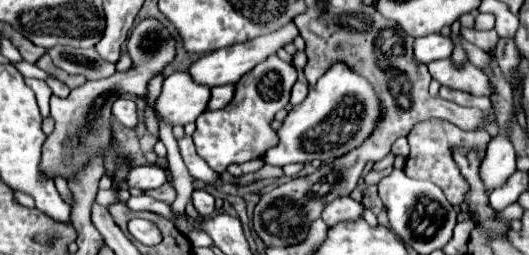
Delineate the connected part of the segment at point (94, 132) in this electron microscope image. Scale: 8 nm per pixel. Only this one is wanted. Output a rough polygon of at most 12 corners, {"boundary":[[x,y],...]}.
{"boundary":[[162,18],[128,38],[132,68],[50,98],[56,128],[42,146],[48,178],[74,172],[110,142],[116,96],[176,58]]}

